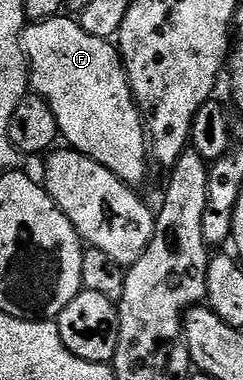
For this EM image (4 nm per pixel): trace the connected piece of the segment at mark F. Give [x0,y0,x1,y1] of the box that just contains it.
[21,16,149,187]

